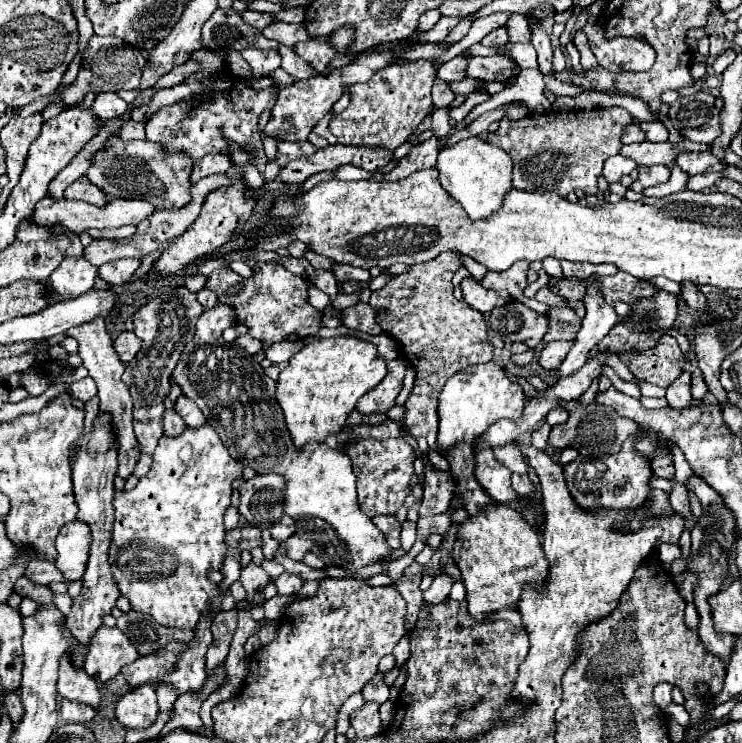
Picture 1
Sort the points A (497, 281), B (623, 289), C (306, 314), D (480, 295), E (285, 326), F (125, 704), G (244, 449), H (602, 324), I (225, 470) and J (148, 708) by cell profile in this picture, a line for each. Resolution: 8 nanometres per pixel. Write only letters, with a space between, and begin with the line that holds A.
A
B
C E
D
F J
G
H
I

